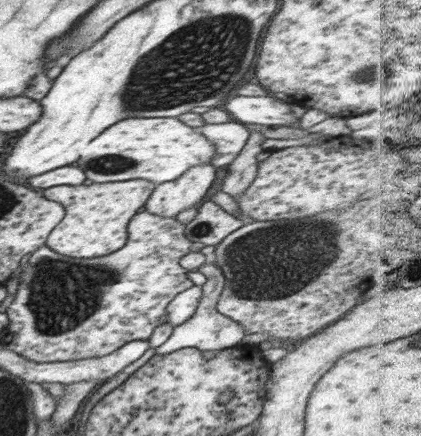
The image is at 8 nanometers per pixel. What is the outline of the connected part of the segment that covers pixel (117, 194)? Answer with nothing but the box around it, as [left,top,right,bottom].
[43,181,156,257]

